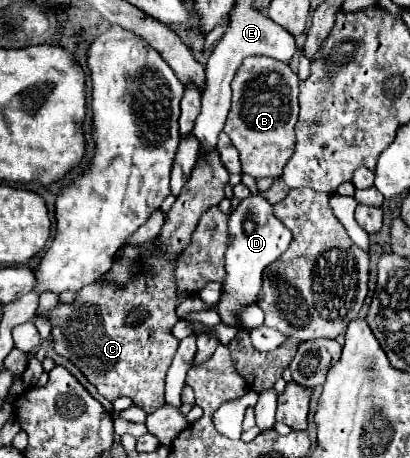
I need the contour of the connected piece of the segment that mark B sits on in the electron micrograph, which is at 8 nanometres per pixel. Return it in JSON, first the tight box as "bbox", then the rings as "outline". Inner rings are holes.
{"bbox":[223,56,299,178],"outline":[[[249,56],[237,68],[231,82],[231,110],[223,132],[231,138],[241,156],[243,172],[253,178],[279,178],[295,152],[295,122],[299,78],[289,64],[267,56]]]}

